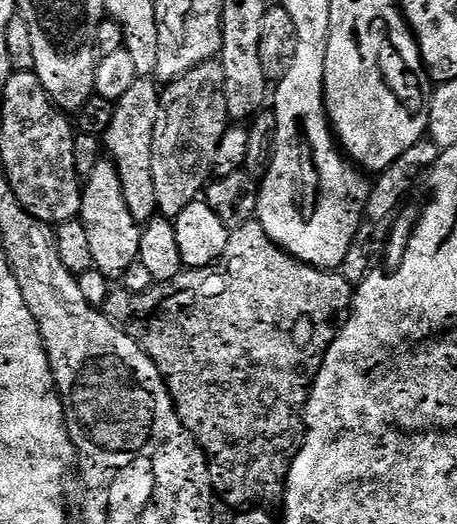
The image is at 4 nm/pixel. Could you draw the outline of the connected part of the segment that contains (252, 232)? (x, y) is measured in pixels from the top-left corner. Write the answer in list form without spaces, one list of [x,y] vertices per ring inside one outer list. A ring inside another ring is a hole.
[[[253,219],[229,232],[228,246],[221,255],[219,263],[209,265],[206,269],[185,268],[184,272],[179,273],[172,281],[153,284],[152,288],[141,293],[131,293],[122,287],[117,288],[117,293],[112,293],[108,297],[106,312],[117,325],[130,327],[132,338],[144,348],[146,355],[150,355],[150,359],[167,381],[180,422],[188,428],[188,432],[204,450],[204,455],[208,459],[208,470],[212,476],[215,496],[219,500],[221,497],[228,505],[240,505],[236,507],[272,507],[275,501],[276,504],[283,502],[292,464],[300,453],[301,445],[304,444],[304,409],[308,405],[308,396],[322,367],[326,351],[348,321],[348,314],[352,311],[353,296],[354,286],[345,279],[343,272],[315,269],[305,261],[291,257],[287,251],[279,249],[269,239],[259,220]]]

